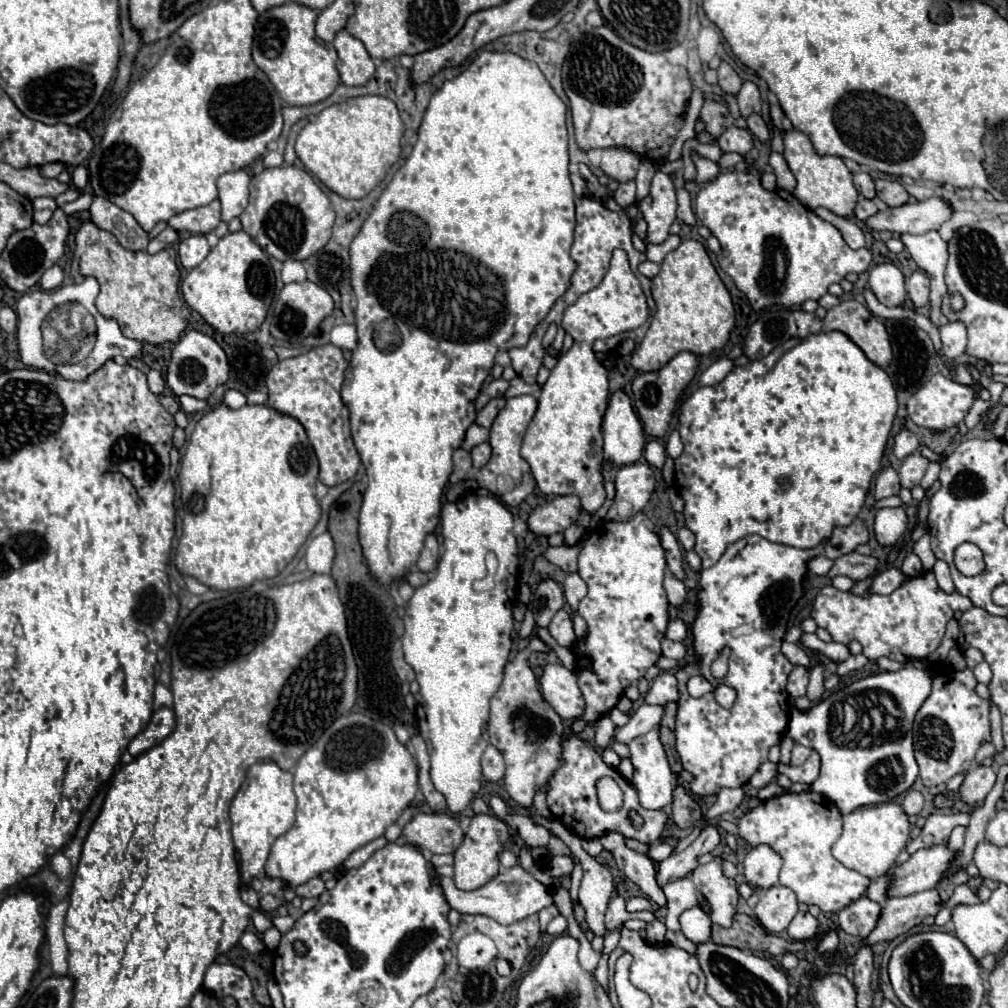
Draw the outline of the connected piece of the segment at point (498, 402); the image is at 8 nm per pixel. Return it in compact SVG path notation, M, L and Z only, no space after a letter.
M495 398L495 400L491 400L491 402L477 414L477 420L475 420L475 422L477 422L479 426L483 426L483 428L489 428L503 406L505 406L505 398Z

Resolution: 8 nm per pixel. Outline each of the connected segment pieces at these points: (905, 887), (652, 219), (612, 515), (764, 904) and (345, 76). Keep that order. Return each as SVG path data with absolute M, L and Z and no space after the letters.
M937 844L911 854L905 864L895 864L891 868L891 880L887 888L887 898L909 896L915 892L937 888L947 868L953 862L953 852L947 844Z
M657 170L651 184L651 194L641 200L639 210L643 212L643 218L647 220L647 242L649 244L661 244L669 236L669 226L675 222L677 212L677 198L671 178Z
M647 462L623 466L615 478L617 496L607 514L607 520L625 522L633 518L649 502L655 488L655 474Z
M781 884L767 888L755 906L755 914L769 932L783 932L797 914L795 892Z
M347 30L337 32L333 46L339 56L339 76L341 82L347 86L363 86L369 82L369 78L375 74L375 64L371 56L367 54L361 40L353 38Z

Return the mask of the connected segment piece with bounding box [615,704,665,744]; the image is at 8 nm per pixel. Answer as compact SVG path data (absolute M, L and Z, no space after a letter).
M641 704L635 714L629 718L629 722L617 732L615 740L629 744L633 738L643 736L645 732L649 732L651 728L659 726L663 720L665 708L663 706L651 706L651 704Z

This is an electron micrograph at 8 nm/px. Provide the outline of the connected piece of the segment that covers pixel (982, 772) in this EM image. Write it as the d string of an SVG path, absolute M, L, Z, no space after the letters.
M973 766L965 772L965 780L959 786L959 796L965 804L983 802L995 784L995 770L991 766Z

